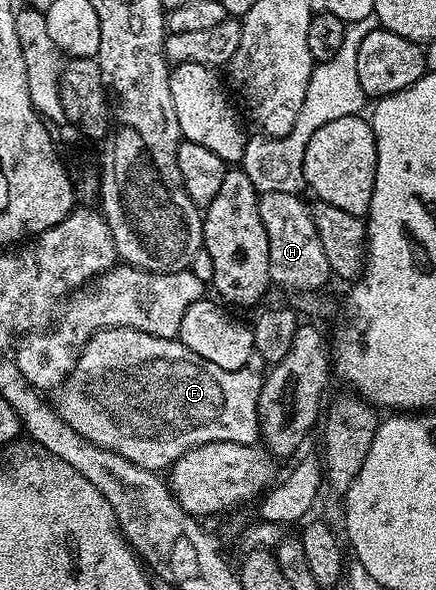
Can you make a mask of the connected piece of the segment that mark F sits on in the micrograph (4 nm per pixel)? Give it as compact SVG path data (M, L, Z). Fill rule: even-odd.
M108 326L97 330L95 335L85 344L81 352L79 362L73 368L73 372L65 379L63 385L54 391L53 405L61 420L69 424L74 432L79 433L93 445L117 453L133 464L141 468L156 472L163 472L170 468L185 452L197 448L201 444L213 444L214 442L232 442L233 444L255 444L260 441L259 433L259 397L263 387L263 378L255 375L251 368L242 370L226 370L217 368L217 364L209 364L209 360L201 360L197 352L193 352L190 346L181 344L175 338L162 338L161 336L149 336L149 332L137 332L133 328L121 328L120 326Z

